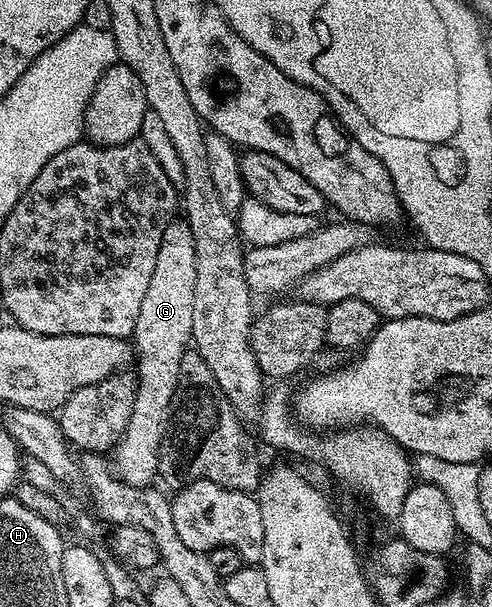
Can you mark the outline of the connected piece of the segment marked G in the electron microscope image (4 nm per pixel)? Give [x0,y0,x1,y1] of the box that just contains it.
[111,218,195,487]

